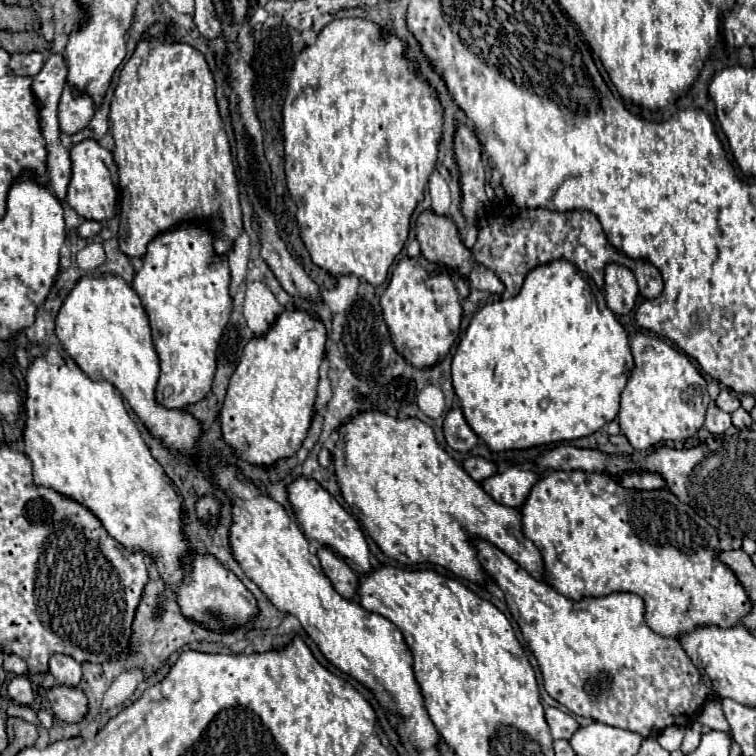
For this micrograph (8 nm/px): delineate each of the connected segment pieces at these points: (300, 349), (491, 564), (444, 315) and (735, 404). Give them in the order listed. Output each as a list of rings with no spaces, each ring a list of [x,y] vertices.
[[[283,310],[271,324],[269,332],[255,336],[243,348],[241,360],[229,380],[229,390],[221,408],[221,430],[235,454],[253,464],[273,464],[277,458],[293,456],[303,444],[313,418],[313,404],[317,396],[319,366],[325,356],[327,330],[321,320],[313,318],[307,310]]]
[[[473,538],[473,544],[477,548],[479,564],[503,590],[509,612],[517,620],[529,650],[539,662],[547,694],[569,712],[593,718],[601,724],[637,732],[643,738],[655,738],[667,726],[685,726],[697,718],[711,690],[703,684],[699,670],[683,652],[681,644],[675,638],[657,636],[657,632],[645,624],[645,604],[637,594],[613,592],[599,598],[585,596],[583,600],[571,600],[547,582],[533,578],[491,542]]]
[[[423,256],[401,258],[391,272],[387,290],[381,296],[383,316],[397,352],[403,354],[415,368],[429,368],[437,364],[441,354],[445,358],[459,336],[463,316],[461,304],[467,294],[467,280],[459,282],[453,272],[427,262]]]
[[[723,388],[723,390],[721,390],[721,394],[719,394],[719,398],[717,398],[717,406],[719,406],[721,410],[725,410],[725,412],[733,414],[733,412],[741,406],[741,402],[739,402],[739,398],[737,398],[731,390]]]

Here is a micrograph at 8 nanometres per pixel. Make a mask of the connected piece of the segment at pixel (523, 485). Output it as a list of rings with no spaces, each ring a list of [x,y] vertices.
[[[511,466],[505,472],[497,472],[497,476],[489,476],[489,480],[483,480],[481,486],[499,504],[505,504],[509,508],[521,508],[535,482],[537,476],[533,472]]]

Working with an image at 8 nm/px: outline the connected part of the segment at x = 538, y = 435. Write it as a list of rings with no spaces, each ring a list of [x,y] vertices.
[[[569,260],[537,266],[513,298],[485,304],[465,330],[453,356],[453,388],[473,432],[491,452],[577,440],[609,424],[619,412],[619,396],[631,376],[629,338],[607,308],[603,292]]]

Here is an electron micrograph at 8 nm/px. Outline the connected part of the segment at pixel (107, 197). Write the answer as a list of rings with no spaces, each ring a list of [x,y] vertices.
[[[83,140],[71,148],[71,182],[67,192],[67,204],[85,220],[111,220],[117,213],[119,190],[113,176],[118,176],[113,155],[97,140]]]

